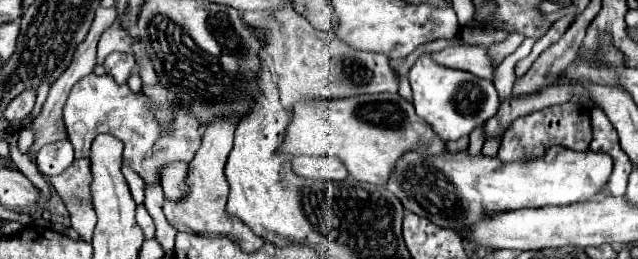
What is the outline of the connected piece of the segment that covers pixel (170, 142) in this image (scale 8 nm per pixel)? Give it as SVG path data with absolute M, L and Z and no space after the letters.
M91 72L71 88L71 94L63 106L63 122L77 158L89 158L91 142L97 134L113 134L125 144L123 164L133 168L145 180L145 184L159 184L163 166L171 162L189 164L203 138L201 122L193 114L185 112L179 100L169 100L169 104L173 110L173 122L163 126L155 118L151 98L147 98L143 92L131 92L127 84L119 86L109 74L97 76Z

